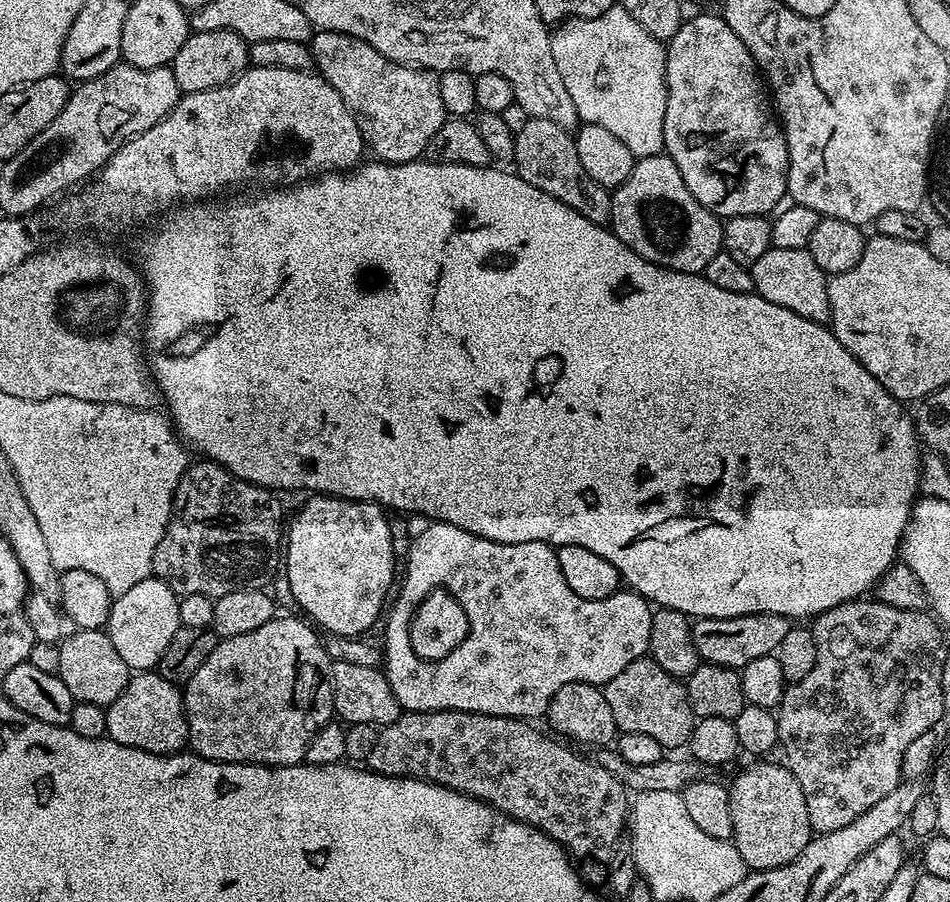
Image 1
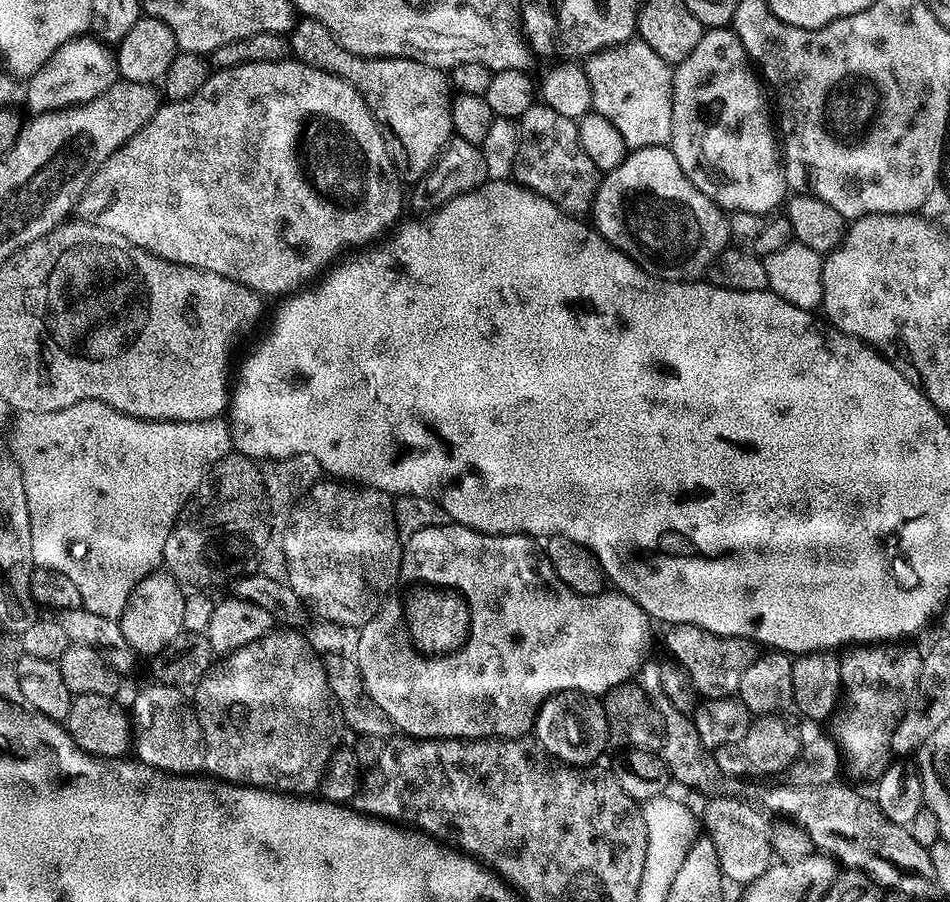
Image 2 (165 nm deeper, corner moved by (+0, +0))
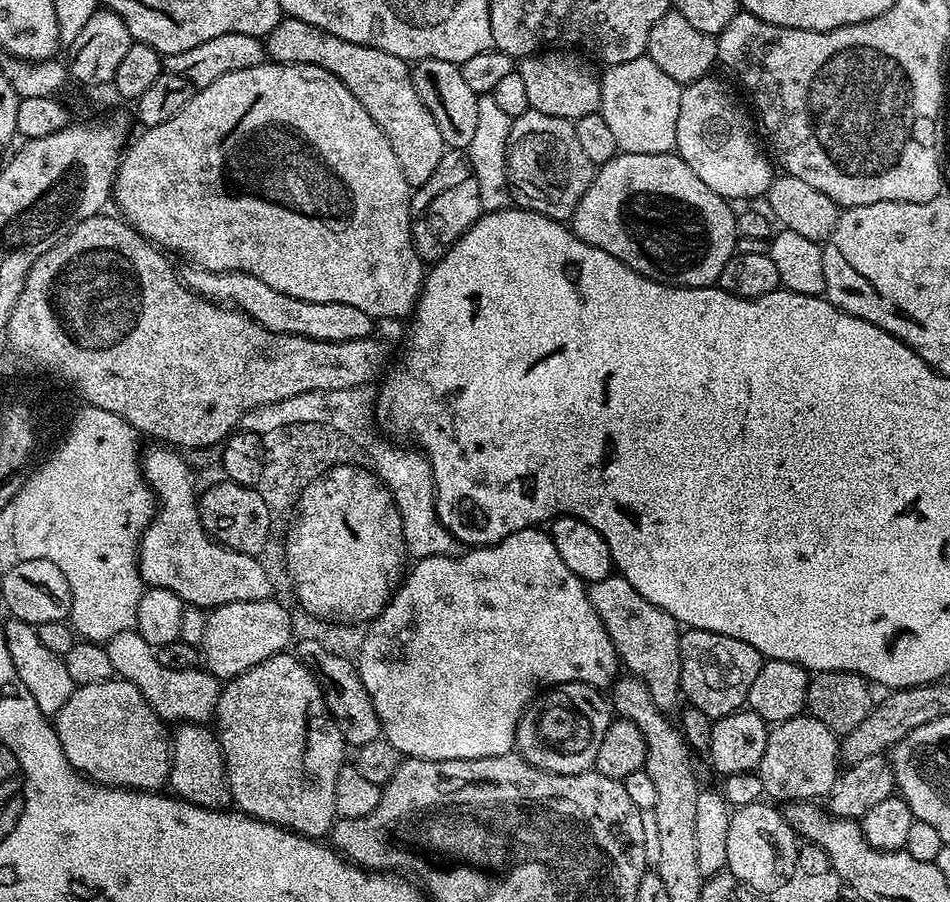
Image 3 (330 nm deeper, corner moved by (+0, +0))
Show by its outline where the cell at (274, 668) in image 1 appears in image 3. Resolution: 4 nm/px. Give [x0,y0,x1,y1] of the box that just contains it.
[214,652,346,838]

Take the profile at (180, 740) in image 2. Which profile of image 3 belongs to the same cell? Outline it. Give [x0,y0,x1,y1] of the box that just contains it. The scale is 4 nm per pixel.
[168,724,232,810]

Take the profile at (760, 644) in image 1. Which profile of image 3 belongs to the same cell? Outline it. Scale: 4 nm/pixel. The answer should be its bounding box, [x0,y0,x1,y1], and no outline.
[680,628,765,718]

